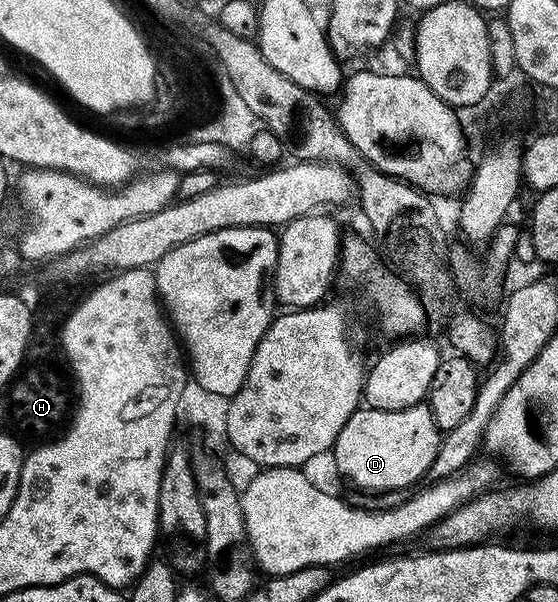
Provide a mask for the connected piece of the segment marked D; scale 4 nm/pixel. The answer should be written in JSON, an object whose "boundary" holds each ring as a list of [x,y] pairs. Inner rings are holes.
{"boundary":[[[421,404],[396,411],[360,407],[352,419],[344,423],[344,431],[340,431],[334,444],[332,458],[335,467],[356,488],[377,495],[393,489],[417,486],[417,481],[421,482],[425,478],[428,467],[432,467],[432,459],[436,459],[437,445],[442,439],[443,434],[436,427],[436,419],[432,419],[432,411]],[[394,425],[398,428],[398,445],[394,445]],[[426,429],[432,434],[431,437],[426,434]]]}

